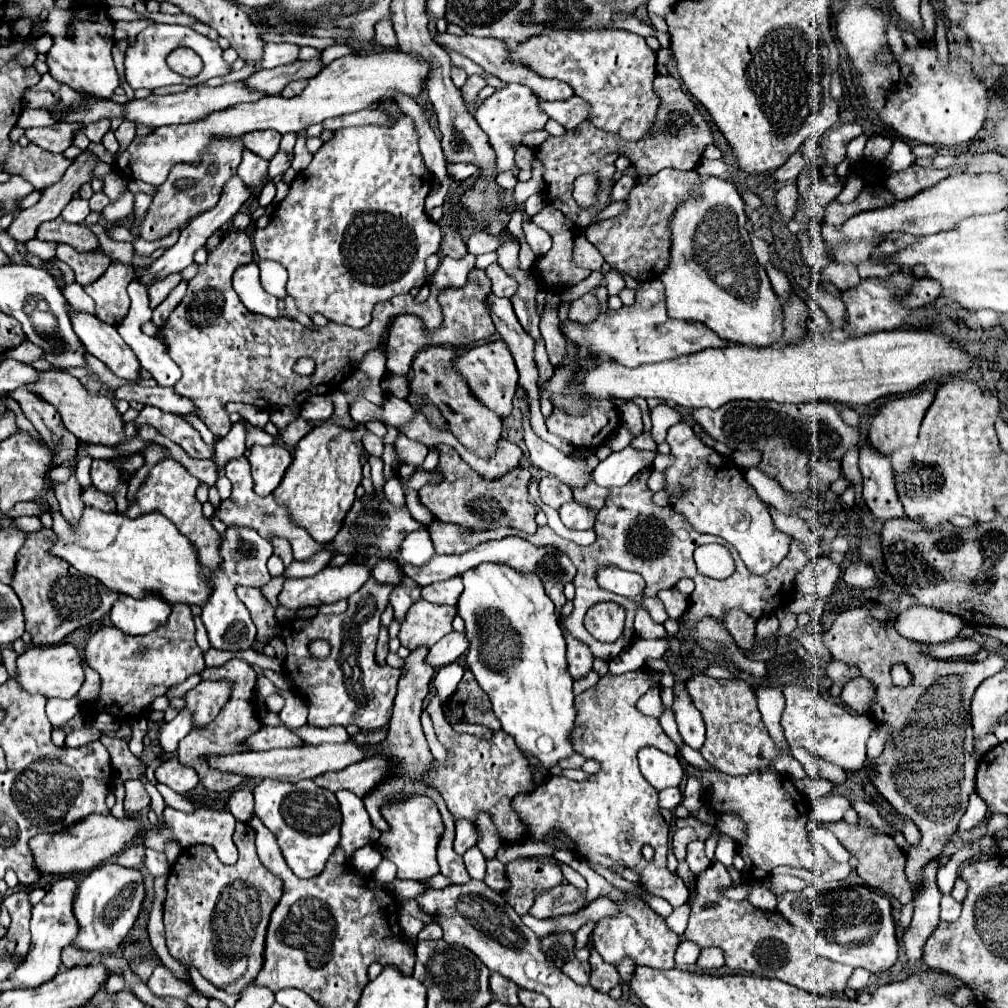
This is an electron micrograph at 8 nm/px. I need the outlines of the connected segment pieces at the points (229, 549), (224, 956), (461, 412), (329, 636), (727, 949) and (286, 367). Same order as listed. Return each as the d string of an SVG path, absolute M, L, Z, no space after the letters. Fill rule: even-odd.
M227 526L227 532L221 534L221 564L211 574L213 592L209 600L203 604L203 614L201 614L201 620L207 628L213 648L237 652L237 650L247 650L253 644L257 630L249 616L249 610L237 598L235 588L237 586L251 586L251 588L265 586L271 580L267 572L267 560L271 554L273 554L271 542L267 538L261 538L253 528Z
M237 822L233 842L239 848L235 866L219 862L207 844L185 848L171 868L165 900L167 948L183 966L195 966L215 988L239 994L263 964L265 932L273 908L279 904L283 882L259 862L255 852L255 832L249 824Z
M429 346L425 352L417 352L413 360L413 380L411 380L411 392L425 396L433 400L443 416L449 422L449 430L453 436L475 456L489 460L497 452L497 442L501 440L501 420L485 408L473 394L469 392L467 384L461 380L461 374L453 368L453 358L459 350L455 348L441 348L441 346Z
M373 578L349 596L349 608L339 616L315 616L309 620L293 620L291 626L283 626L279 638L287 644L287 680L293 690L305 696L309 704L311 726L349 726L355 724L361 730L377 730L389 724L393 698L397 692L399 676L391 676L391 668L381 668L375 662L375 644L379 634L379 616L385 610L395 586L377 584ZM313 640L327 640L331 644L329 658L311 658L309 644Z
M713 864L705 872L697 876L697 898L691 904L691 916L687 924L687 940L695 942L701 948L717 946L725 952L725 968L731 972L749 972L755 976L777 978L791 986L827 994L827 992L843 992L847 988L847 978L853 968L847 964L831 962L809 950L807 944L801 942L801 934L779 914L765 912L751 906L747 900L731 902L717 894L717 886L729 886L729 872L721 870L723 864Z
M245 232L225 234L221 244L217 244L217 248L213 248L213 252L209 252L207 262L199 266L197 276L187 284L187 294L179 302L179 306L171 312L171 316L169 316L169 320L163 328L163 334L165 334L165 340L169 344L169 356L173 358L173 362L183 372L183 378L181 378L179 384L187 384L185 388L187 388L189 400L199 408L203 422L207 424L207 428L215 436L227 436L227 432L233 426L233 422L229 420L229 414L225 412L227 402L243 402L243 404L253 404L253 406L259 406L259 408L287 406L297 414L297 418L291 424L287 424L287 428L279 430L279 435L289 448L295 448L297 440L301 440L301 436L309 434L311 424L299 416L299 408L301 408L301 404L305 404L305 400L309 396L329 394L339 386L339 382L343 382L347 376L351 376L357 370L357 366L361 364L363 354L367 350L373 350L375 346L379 346L381 336L385 332L385 324L391 318L397 318L401 314L415 314L423 320L425 330L435 330L441 324L441 310L439 310L439 304L437 304L437 294L443 288L449 288L449 286L463 286L467 282L469 270L475 268L475 256L473 254L467 254L459 260L443 258L441 264L439 264L439 270L431 278L431 296L427 298L427 302L417 304L411 294L400 294L393 296L391 300L377 303L373 308L371 324L361 328L361 330L341 326L341 324L335 324L335 322L329 322L324 327L315 326L314 330L305 330L297 320L289 320L289 318L271 320L271 318L265 318L265 316L251 314L241 304L239 296L235 294L235 290L231 286L231 276L233 276L237 266L247 264L247 262L253 262L253 242L251 242L251 238ZM301 356L309 356L309 358L315 360L317 368L315 368L313 376L297 376L293 372L293 362Z

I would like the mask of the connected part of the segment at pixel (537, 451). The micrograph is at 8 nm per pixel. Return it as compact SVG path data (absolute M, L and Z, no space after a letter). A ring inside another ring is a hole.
M517 386L515 397L521 403L524 441L527 444L527 448L529 448L529 456L531 456L531 462L535 464L535 468L539 468L539 470L543 470L543 472L559 478L569 488L585 488L587 482L589 482L591 472L599 464L597 456L593 454L593 456L589 456L589 460L575 458L571 454L563 454L561 450L553 448L545 440L541 440L532 430L529 420L529 407L524 401L526 390L523 386Z

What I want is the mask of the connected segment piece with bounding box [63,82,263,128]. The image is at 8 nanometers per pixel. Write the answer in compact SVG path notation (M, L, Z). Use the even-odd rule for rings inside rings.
M227 82L219 88L209 88L209 86L199 86L199 88L189 88L183 94L173 94L173 96L151 96L145 100L131 100L129 104L113 104L111 100L101 100L101 104L93 104L91 106L77 106L77 110L69 112L67 116L63 116L63 122L95 122L101 118L115 118L115 116L123 116L125 120L131 122L141 122L147 126L169 126L169 124L191 124L193 120L203 120L205 116L213 114L213 112L221 112L225 108L233 108L237 104L245 104L245 102L257 102L263 96L263 92L251 90L247 88L245 82Z

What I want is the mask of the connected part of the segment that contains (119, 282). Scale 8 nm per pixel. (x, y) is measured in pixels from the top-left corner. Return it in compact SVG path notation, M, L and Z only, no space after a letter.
M113 260L101 280L89 284L85 292L95 300L97 318L109 322L121 322L125 318L125 294L133 278L133 268L125 262Z

